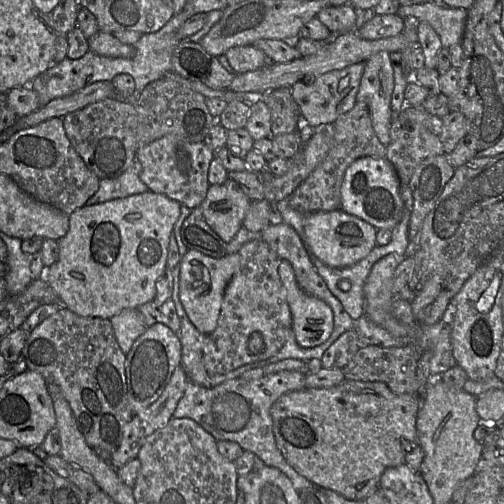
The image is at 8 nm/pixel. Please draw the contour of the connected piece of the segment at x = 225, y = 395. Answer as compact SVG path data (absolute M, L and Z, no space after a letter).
M281 371L253 381L235 378L213 388L205 388L189 380L173 418L192 419L217 441L238 443L244 450L260 457L267 466L281 470L291 480L294 488L300 491L314 484L299 474L279 450L273 430L271 407L281 396L304 389L306 376L307 374L298 371Z

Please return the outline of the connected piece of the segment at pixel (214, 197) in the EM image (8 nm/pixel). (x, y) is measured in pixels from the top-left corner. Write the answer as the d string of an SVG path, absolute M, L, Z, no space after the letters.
M228 180L222 185L210 185L200 207L208 226L229 243L242 227L252 201Z

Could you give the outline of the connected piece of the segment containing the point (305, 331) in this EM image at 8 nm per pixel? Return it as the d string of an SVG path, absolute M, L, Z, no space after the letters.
M280 261L278 273L287 291L297 342L304 348L323 344L334 328L332 308L325 301L300 288L292 265L288 261Z

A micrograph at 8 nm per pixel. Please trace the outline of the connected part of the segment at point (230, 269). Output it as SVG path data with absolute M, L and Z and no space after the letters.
M188 250L181 257L179 298L189 319L201 333L210 335L216 329L225 289L238 270L239 264L238 252L215 259L195 250Z

